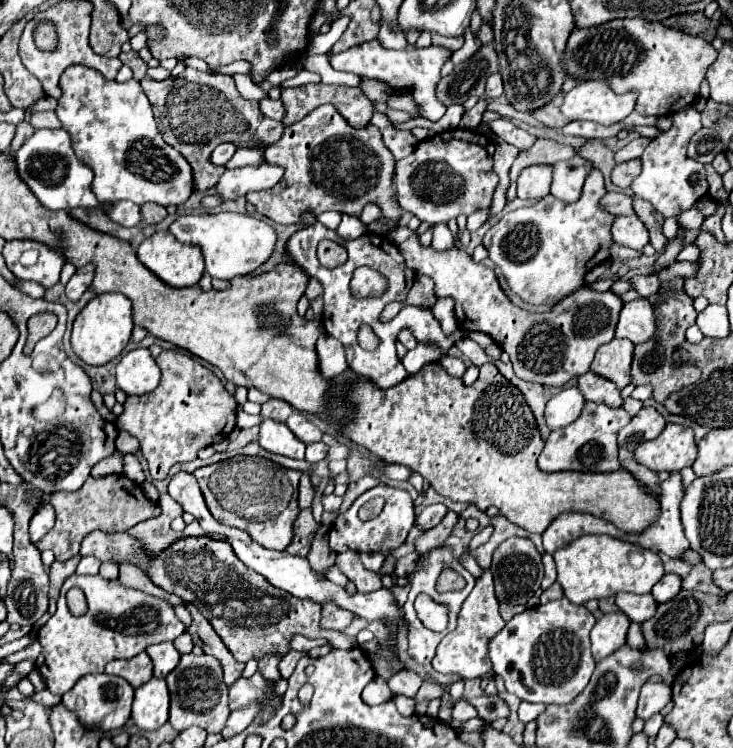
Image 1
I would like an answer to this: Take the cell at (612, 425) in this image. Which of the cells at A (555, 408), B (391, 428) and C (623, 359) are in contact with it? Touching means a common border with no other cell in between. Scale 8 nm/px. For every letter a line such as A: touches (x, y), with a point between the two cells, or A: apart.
A: touches (573, 421)
B: touches (569, 470)
C: apart

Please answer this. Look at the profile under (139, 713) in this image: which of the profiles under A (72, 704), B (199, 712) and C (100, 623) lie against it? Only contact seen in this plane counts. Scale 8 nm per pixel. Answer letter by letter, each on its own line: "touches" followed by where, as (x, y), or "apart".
A: touches (131, 703)
B: touches (169, 698)
C: apart

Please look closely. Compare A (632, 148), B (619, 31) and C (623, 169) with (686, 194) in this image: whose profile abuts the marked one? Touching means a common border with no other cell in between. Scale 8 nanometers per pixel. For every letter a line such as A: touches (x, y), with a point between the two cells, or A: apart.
A: touches (645, 147)
B: touches (682, 107)
C: touches (637, 175)

